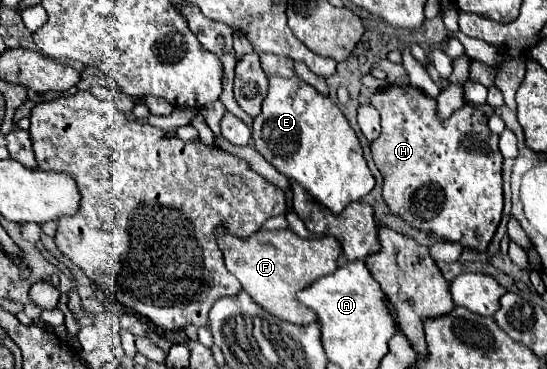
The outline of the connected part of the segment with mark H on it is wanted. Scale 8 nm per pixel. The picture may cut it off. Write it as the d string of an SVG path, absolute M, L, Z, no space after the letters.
M391 85L373 95L371 105L381 113L381 135L371 143L377 169L383 175L383 199L389 209L413 227L439 239L461 243L463 247L485 251L491 243L503 211L503 179L499 153L499 135L487 127L487 115L465 103L449 119L437 117L437 101L413 87Z

